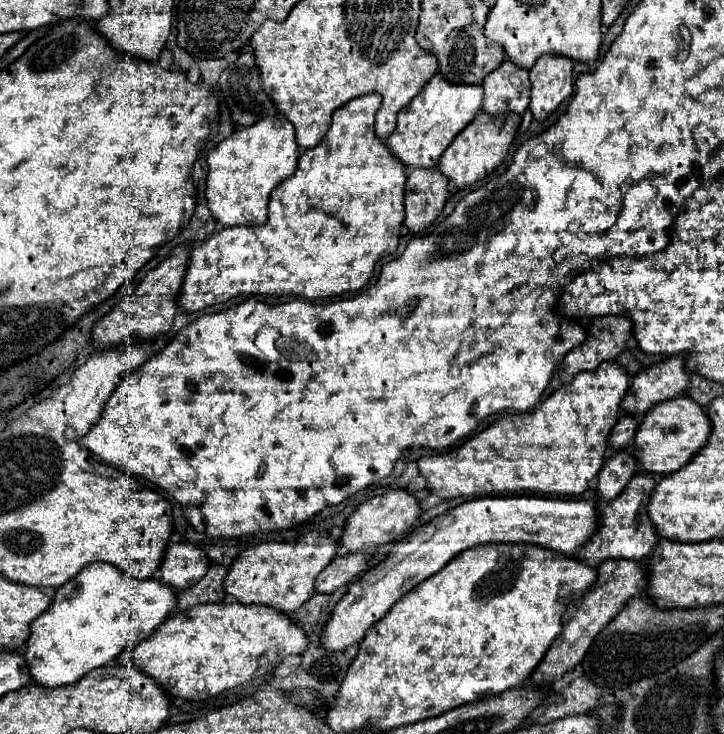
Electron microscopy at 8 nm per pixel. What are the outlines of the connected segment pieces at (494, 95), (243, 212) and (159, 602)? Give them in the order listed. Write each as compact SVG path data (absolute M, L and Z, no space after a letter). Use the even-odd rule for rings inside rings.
M510 59L502 61L502 65L494 69L482 85L486 91L482 109L490 115L502 115L506 111L522 115L530 103L528 71L518 69L518 65L510 63Z
M284 115L262 119L224 139L208 155L206 199L216 221L224 227L264 225L270 191L288 179L288 175L294 175L298 169L298 155L296 131Z
M92 563L74 579L58 587L50 609L32 623L32 635L28 639L24 655L30 665L30 675L44 687L72 685L88 671L116 663L126 649L136 647L142 639L150 637L152 631L170 617L176 605L176 591L170 591L170 587L162 587L158 579L130 579L110 563Z

